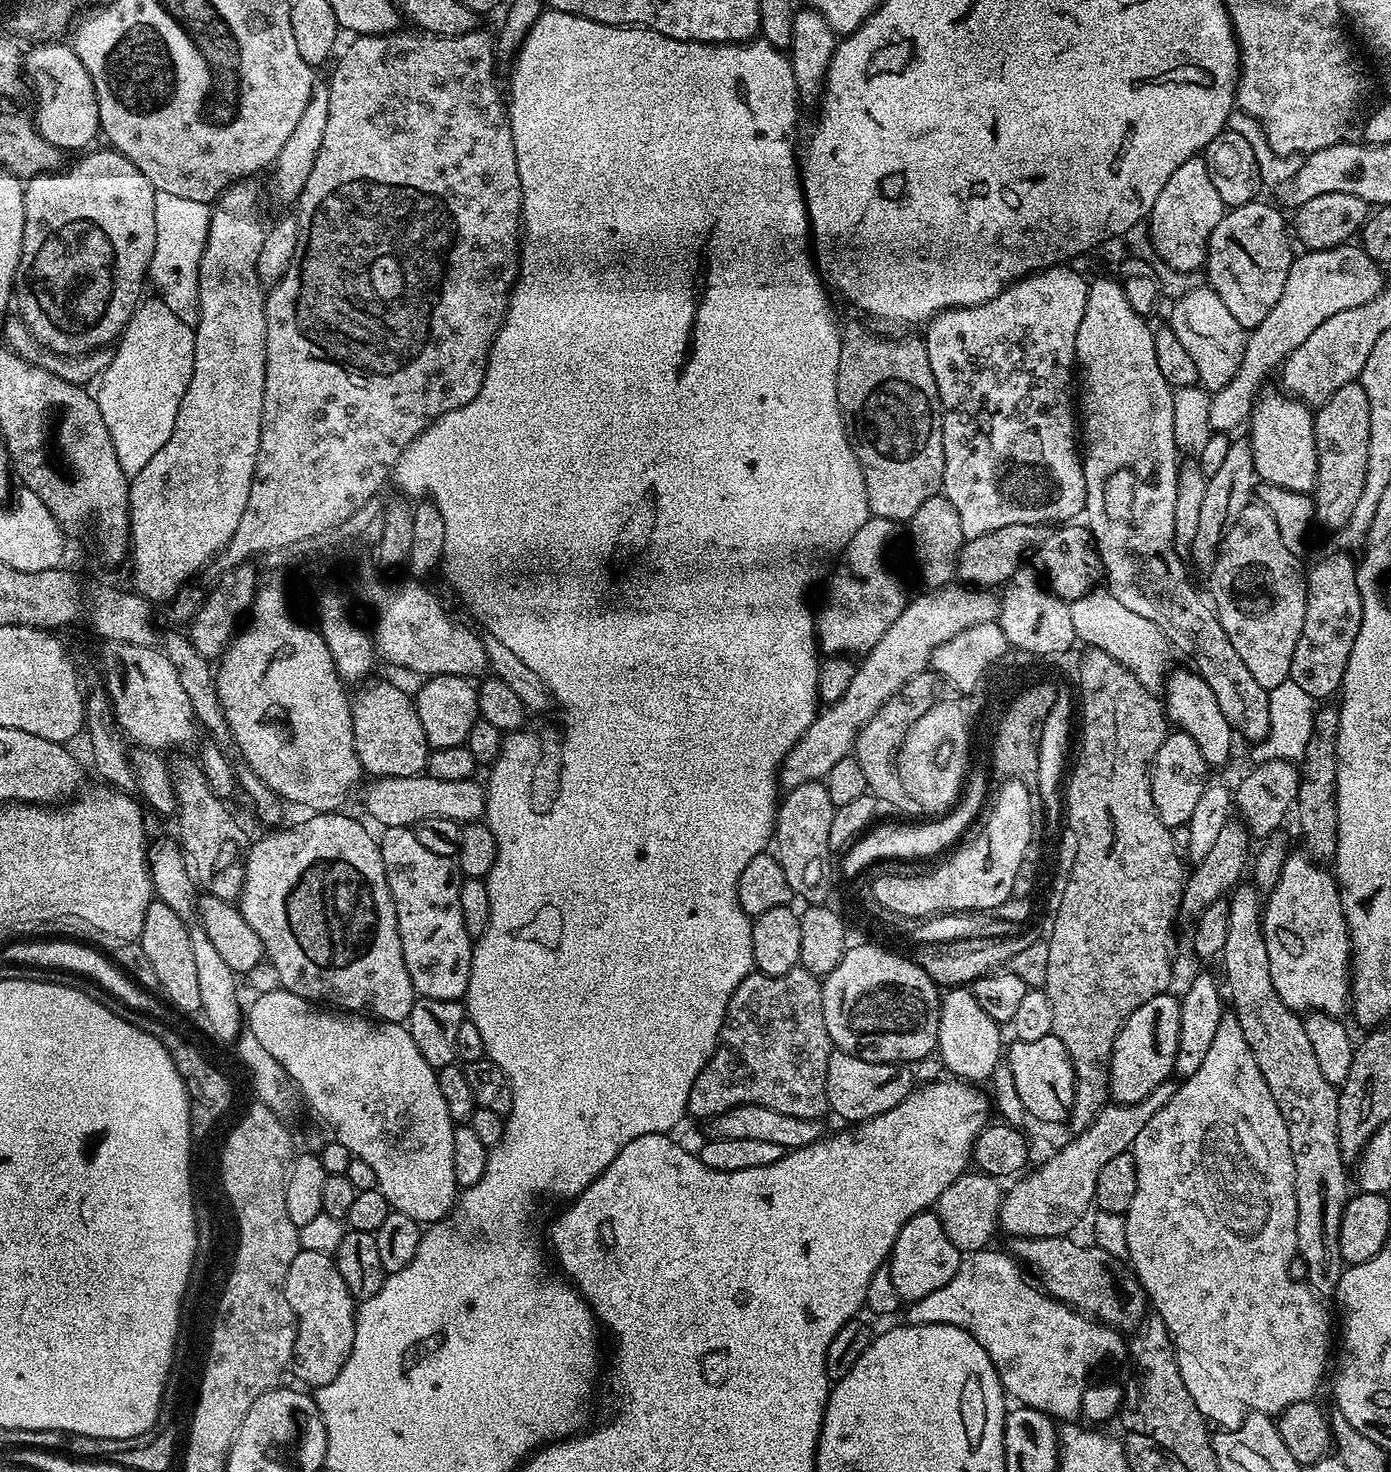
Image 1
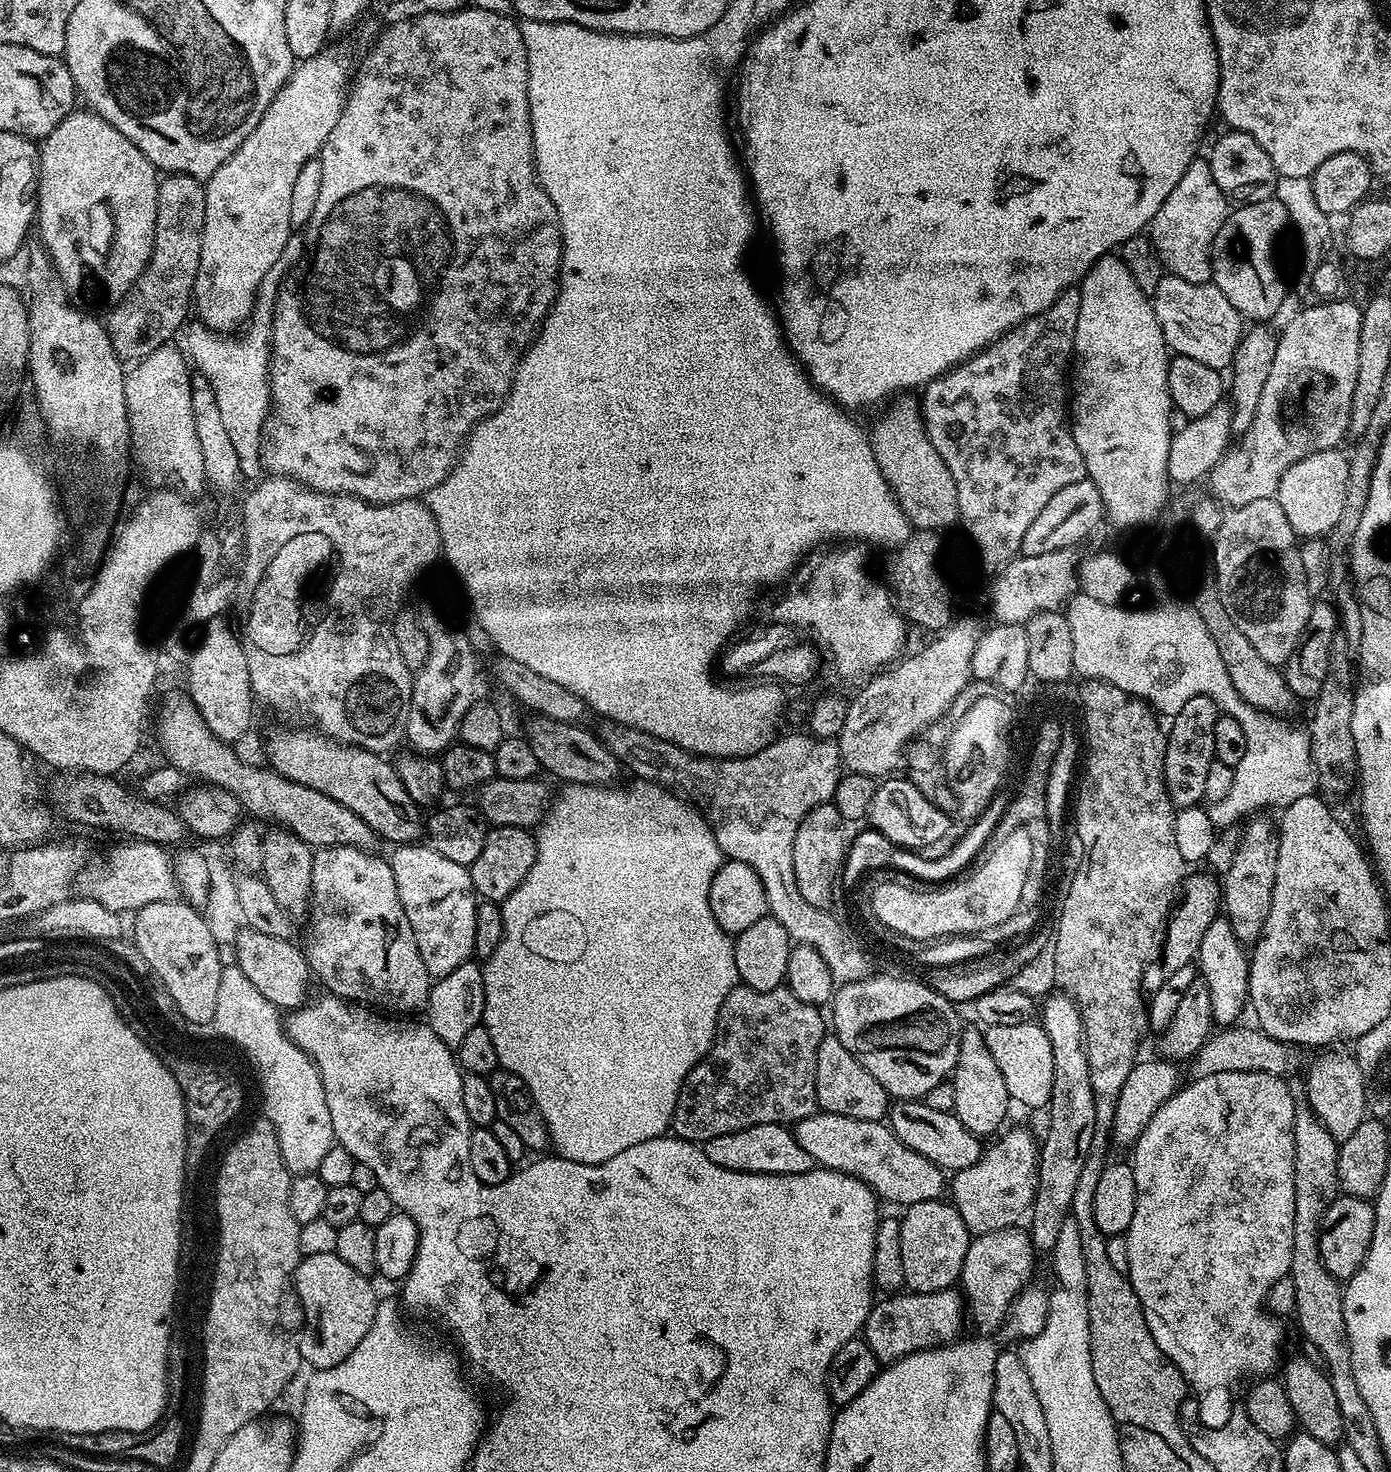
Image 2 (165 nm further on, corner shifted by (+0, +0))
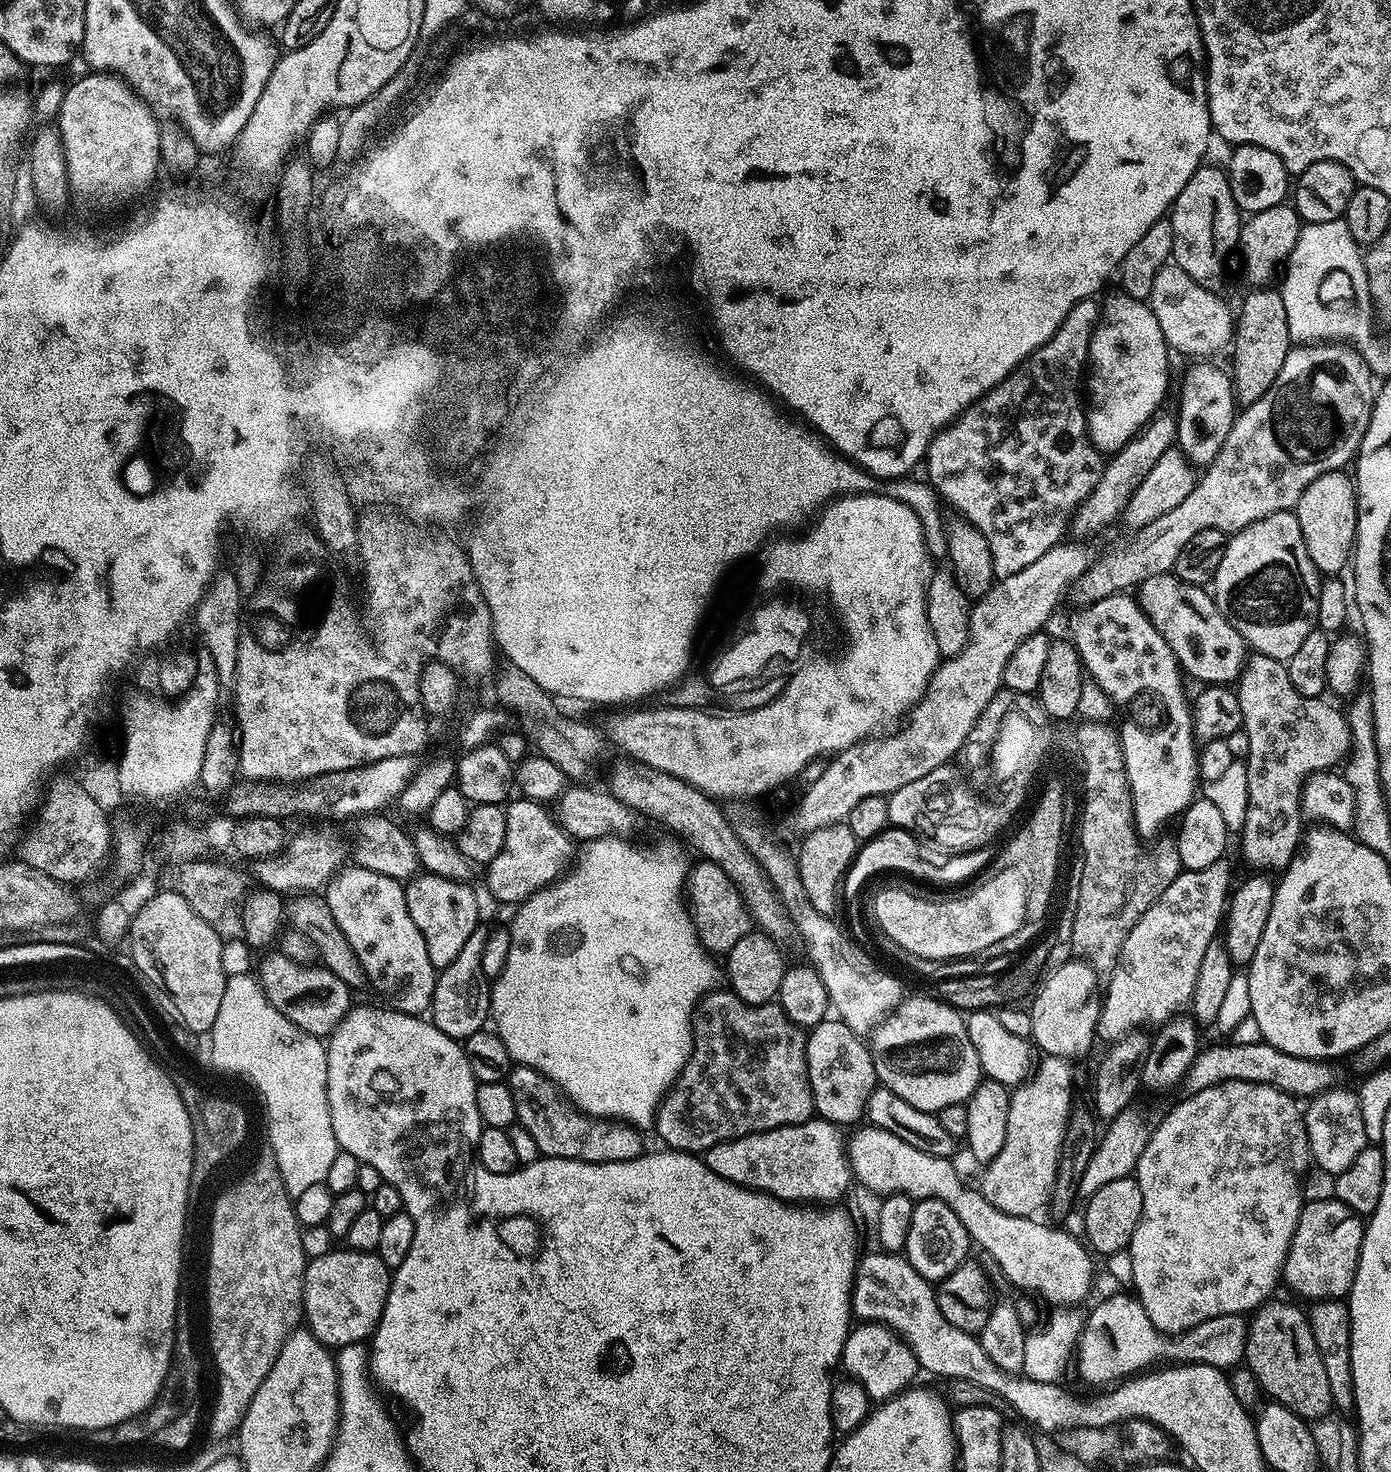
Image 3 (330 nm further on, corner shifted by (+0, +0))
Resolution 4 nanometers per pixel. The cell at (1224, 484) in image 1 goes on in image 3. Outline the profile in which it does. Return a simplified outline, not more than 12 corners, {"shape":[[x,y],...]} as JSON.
{"shape":[[1254,287],[1234,324],[1236,399],[1274,386],[1294,347],[1279,287]]}

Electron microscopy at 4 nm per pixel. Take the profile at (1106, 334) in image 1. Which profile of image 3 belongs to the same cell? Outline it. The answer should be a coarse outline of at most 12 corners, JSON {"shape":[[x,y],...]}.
{"shape":[[1118,294],[1090,342],[1088,436],[1115,454],[1161,411],[1170,349]]}

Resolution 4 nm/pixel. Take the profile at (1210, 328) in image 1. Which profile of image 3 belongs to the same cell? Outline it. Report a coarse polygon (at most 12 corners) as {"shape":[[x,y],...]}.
{"shape":[[1176,263],[1150,303],[1169,349],[1208,358],[1234,336],[1224,298]]}

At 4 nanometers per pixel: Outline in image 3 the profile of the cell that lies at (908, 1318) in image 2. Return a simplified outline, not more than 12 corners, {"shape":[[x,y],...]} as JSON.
{"shape":[[860,1322],[842,1368],[873,1402],[913,1383],[920,1364],[885,1324]]}

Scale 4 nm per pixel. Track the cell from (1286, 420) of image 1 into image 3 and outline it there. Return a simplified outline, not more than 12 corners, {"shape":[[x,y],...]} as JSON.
{"shape":[[1314,478],[1294,509],[1310,562],[1328,578],[1356,546],[1356,486]]}

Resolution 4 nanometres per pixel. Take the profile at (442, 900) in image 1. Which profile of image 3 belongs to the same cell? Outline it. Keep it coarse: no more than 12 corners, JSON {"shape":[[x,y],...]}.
{"shape":[[431,874],[404,884],[406,910],[437,970],[481,923],[467,884]]}

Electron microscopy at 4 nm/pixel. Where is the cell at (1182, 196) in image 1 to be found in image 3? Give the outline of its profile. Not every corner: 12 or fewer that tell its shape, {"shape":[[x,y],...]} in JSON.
{"shape":[[1201,166],[1170,209],[1172,260],[1220,294],[1242,213],[1223,167]]}

